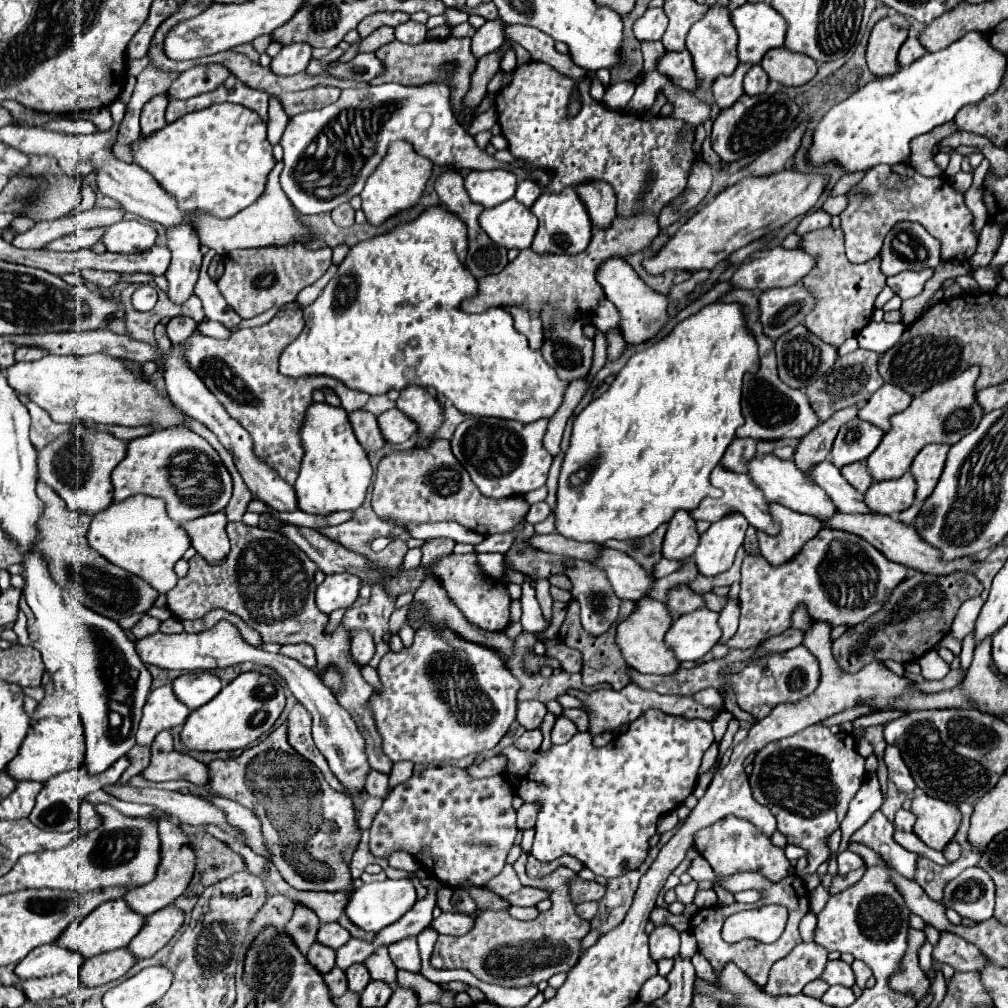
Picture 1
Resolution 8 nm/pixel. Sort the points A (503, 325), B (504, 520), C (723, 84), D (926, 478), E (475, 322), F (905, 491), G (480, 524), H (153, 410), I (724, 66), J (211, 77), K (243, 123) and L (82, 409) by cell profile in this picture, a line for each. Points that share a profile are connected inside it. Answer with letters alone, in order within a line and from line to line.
A E
B G
C
D
F
H L
I
J
K

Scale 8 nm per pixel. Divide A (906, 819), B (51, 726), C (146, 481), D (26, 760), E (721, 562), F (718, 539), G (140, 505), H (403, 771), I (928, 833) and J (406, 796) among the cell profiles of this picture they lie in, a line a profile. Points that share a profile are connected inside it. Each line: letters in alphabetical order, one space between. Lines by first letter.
A
B D
C
E F
G
H
I
J

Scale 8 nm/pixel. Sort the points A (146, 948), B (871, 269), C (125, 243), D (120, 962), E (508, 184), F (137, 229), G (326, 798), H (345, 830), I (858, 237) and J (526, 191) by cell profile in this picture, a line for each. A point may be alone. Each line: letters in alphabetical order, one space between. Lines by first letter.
A
B
C F
D
E
G H
I
J

